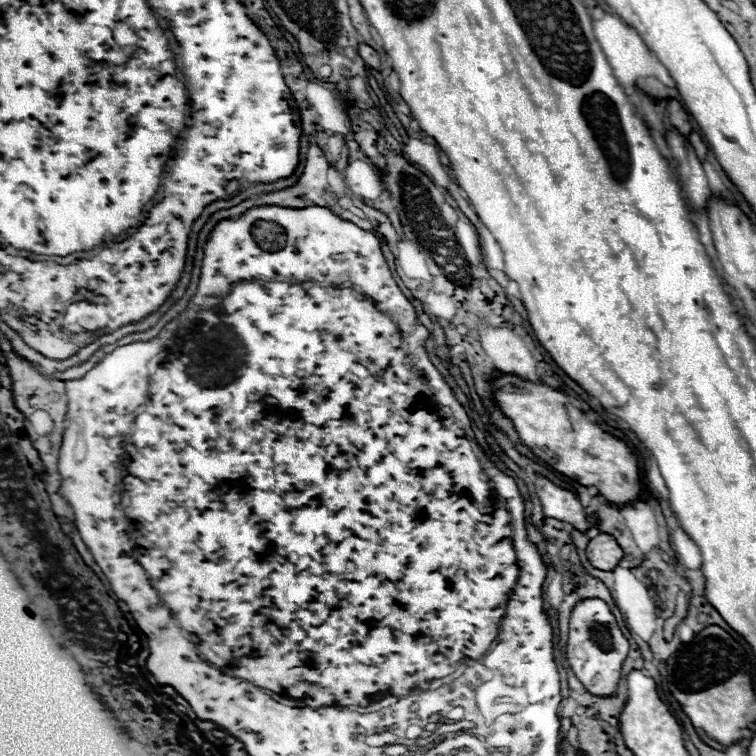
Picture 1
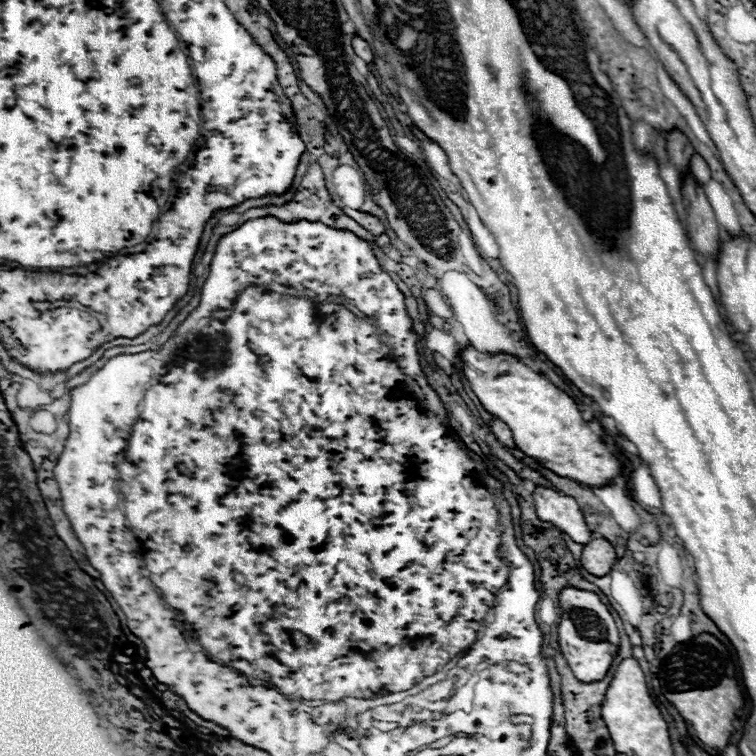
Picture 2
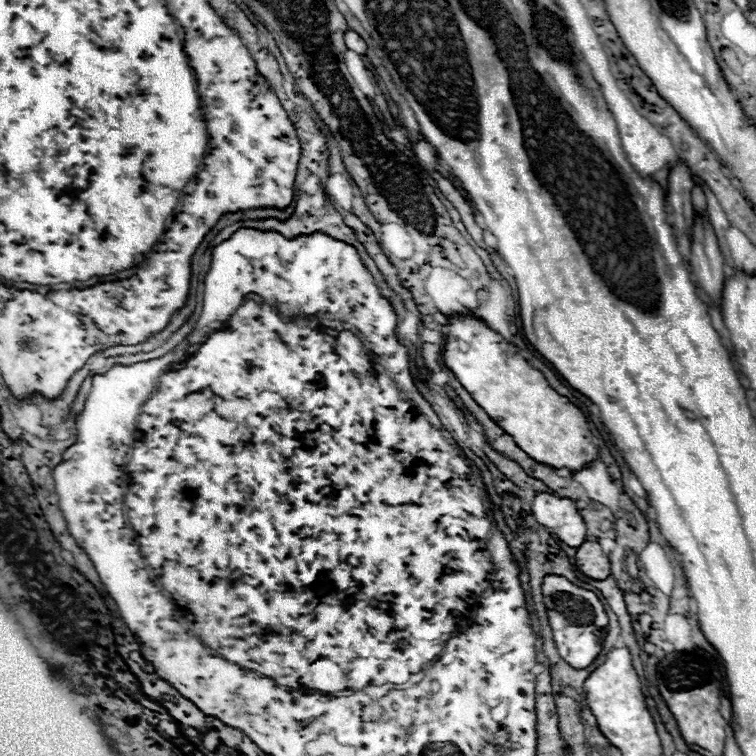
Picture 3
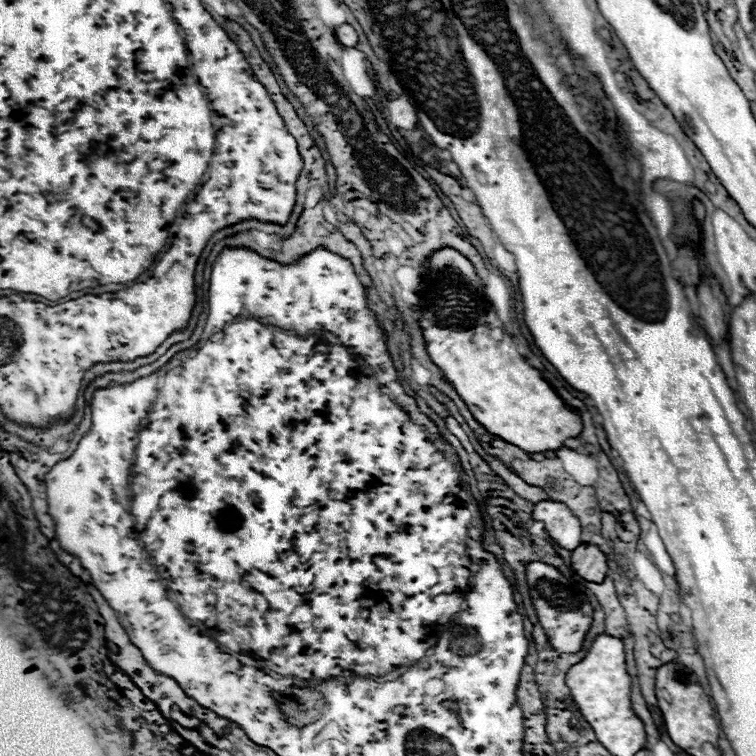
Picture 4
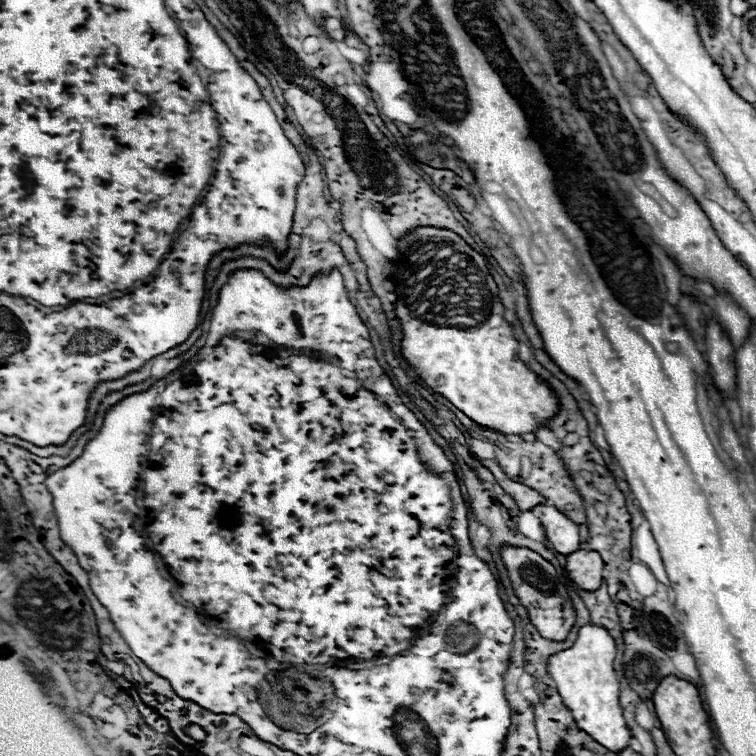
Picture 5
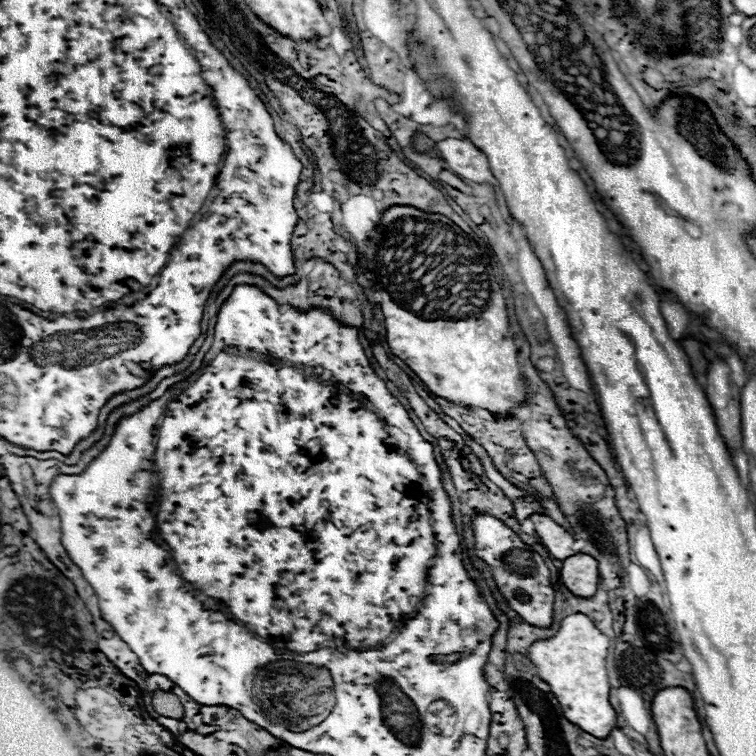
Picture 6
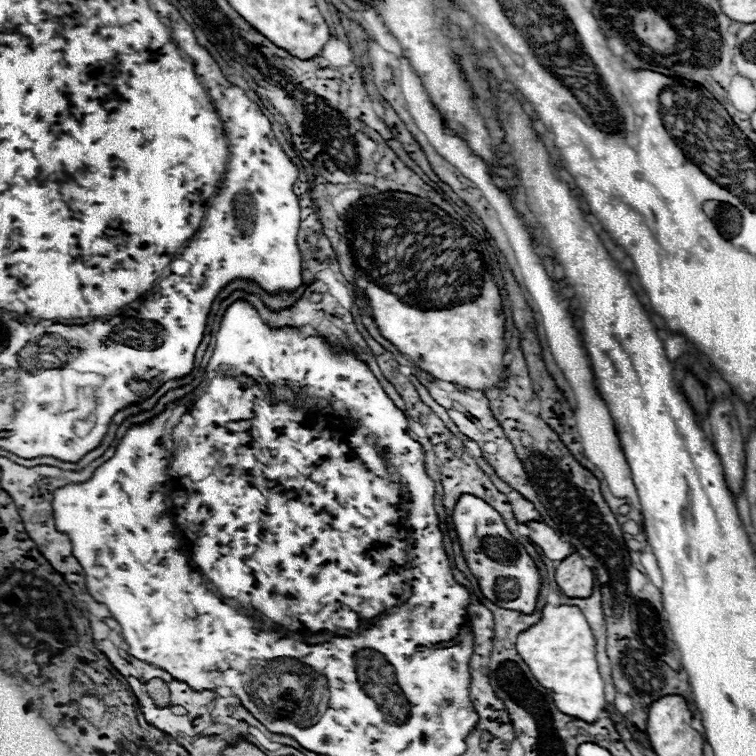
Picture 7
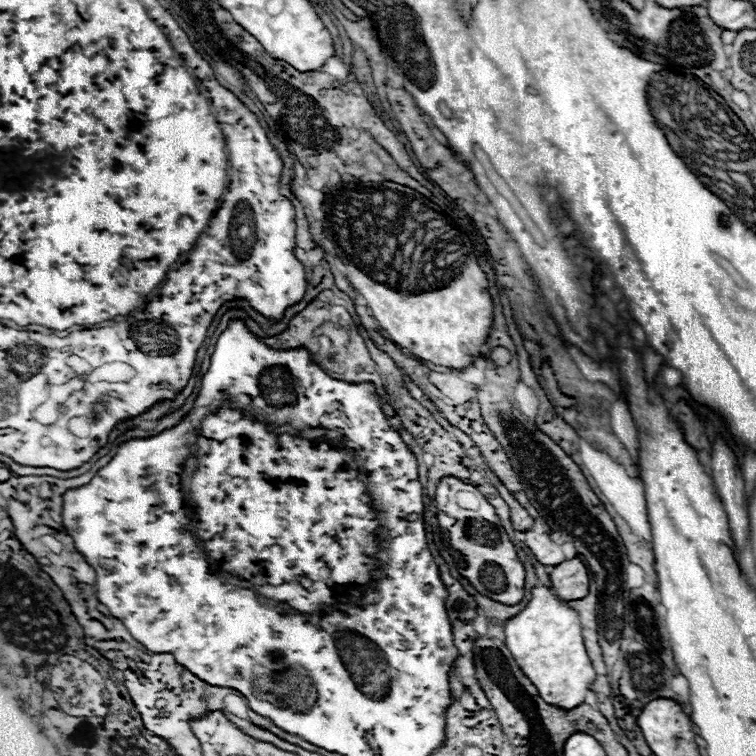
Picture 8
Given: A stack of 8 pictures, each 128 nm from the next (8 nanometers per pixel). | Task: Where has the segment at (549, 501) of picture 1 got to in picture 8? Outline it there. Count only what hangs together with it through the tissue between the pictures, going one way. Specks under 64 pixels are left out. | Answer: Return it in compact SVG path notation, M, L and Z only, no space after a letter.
M526 532L524 544L532 550L536 560L542 562L544 566L556 566L556 564L562 564L564 560L577 556L577 551L572 543L556 544L546 534Z

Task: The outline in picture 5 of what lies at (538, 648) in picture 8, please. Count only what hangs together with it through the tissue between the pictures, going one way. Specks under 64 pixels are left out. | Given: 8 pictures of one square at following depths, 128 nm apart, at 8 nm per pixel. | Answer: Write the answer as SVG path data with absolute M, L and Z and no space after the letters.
M586 624L578 630L578 636L568 650L556 652L548 658L546 668L552 680L556 680L560 698L564 700L564 706L572 712L572 718L576 720L578 728L588 732L598 744L604 744L604 748L620 752L626 748L632 734L624 722L622 708L618 702L620 682L612 668L614 656L616 656L614 638L604 628Z

